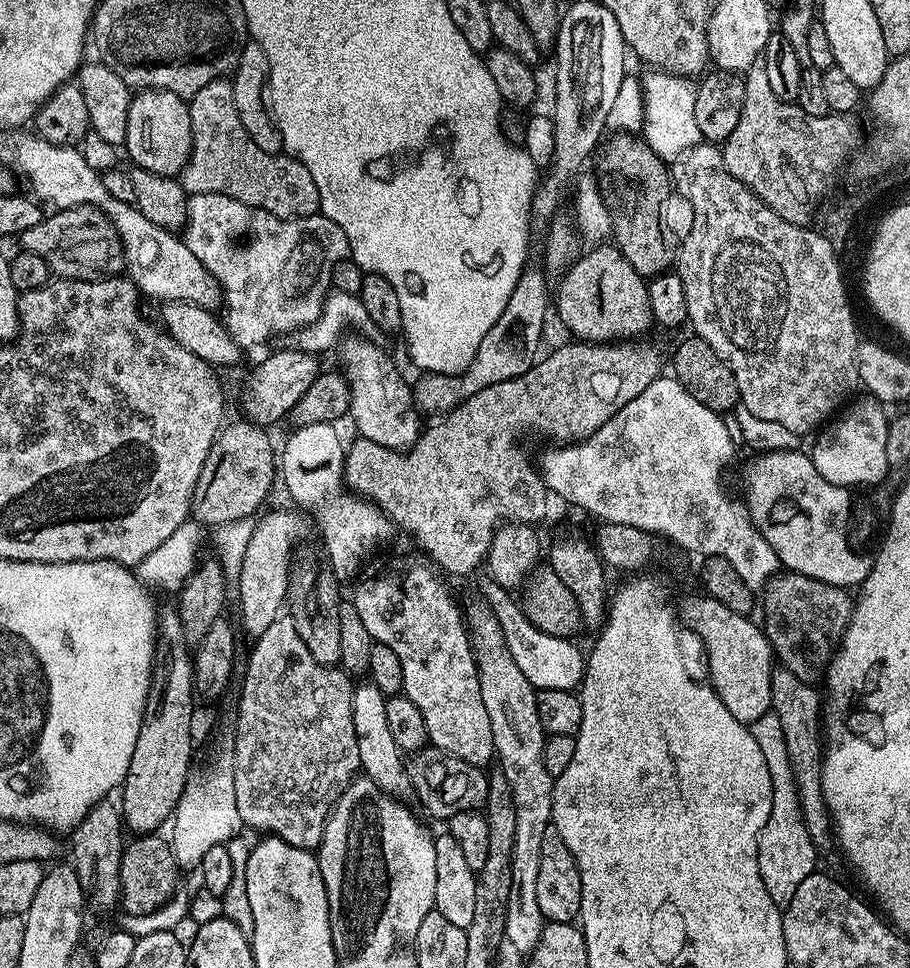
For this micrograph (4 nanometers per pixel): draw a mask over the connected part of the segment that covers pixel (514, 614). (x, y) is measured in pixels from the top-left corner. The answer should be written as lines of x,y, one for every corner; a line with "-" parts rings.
491,578
484,579
480,594
494,610
502,628
503,636
506,638
507,649
513,655
518,670
522,671
526,680
536,689
566,689
573,691
577,689
584,679
584,666
586,663
583,651
572,644
571,639
548,635
539,627
534,625
531,617
524,614
523,610
512,600
511,591
496,583

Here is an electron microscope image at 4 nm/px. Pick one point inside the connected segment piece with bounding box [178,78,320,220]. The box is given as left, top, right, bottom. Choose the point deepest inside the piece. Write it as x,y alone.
223,159

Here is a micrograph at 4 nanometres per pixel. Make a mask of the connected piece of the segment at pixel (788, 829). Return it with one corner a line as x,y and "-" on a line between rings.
769,714
750,725
754,734
754,742
762,746
762,754
766,758
766,766
770,770
770,782
774,786
774,802
770,806
770,818
766,818
766,826
762,826
762,834
758,838
758,870
762,874
762,882
766,886
766,894
778,905
786,905
794,893
810,873
817,871
817,847
811,837
799,810
799,801
793,785
792,772
786,752
786,737
782,734
782,725
775,714

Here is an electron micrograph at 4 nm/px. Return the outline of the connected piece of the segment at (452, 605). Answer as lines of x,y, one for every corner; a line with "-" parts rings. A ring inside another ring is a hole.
421,559
404,560
389,572
380,572
362,581
356,593
350,596
350,601
357,608
373,641
390,646
390,650
398,654
398,662
402,662
403,695
408,696
422,713
431,747
441,748
443,752
471,764
484,766
488,759
493,759
496,747
492,741
490,714
486,714
486,705
482,703
476,660
472,657
472,641
468,638
462,608
458,600
456,604
452,597
446,582
448,580
427,559

